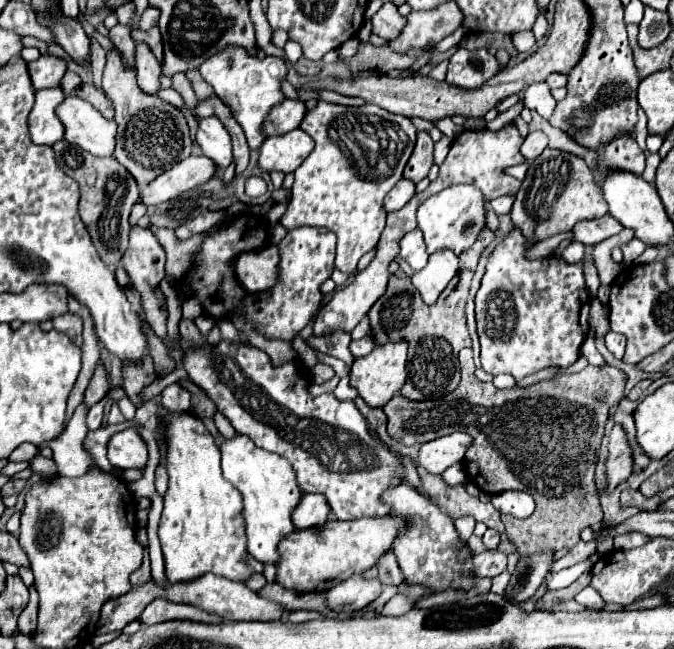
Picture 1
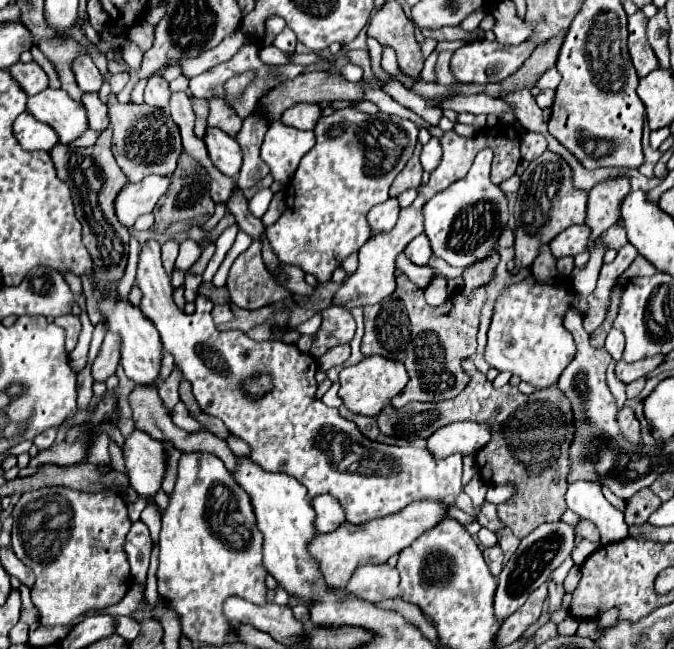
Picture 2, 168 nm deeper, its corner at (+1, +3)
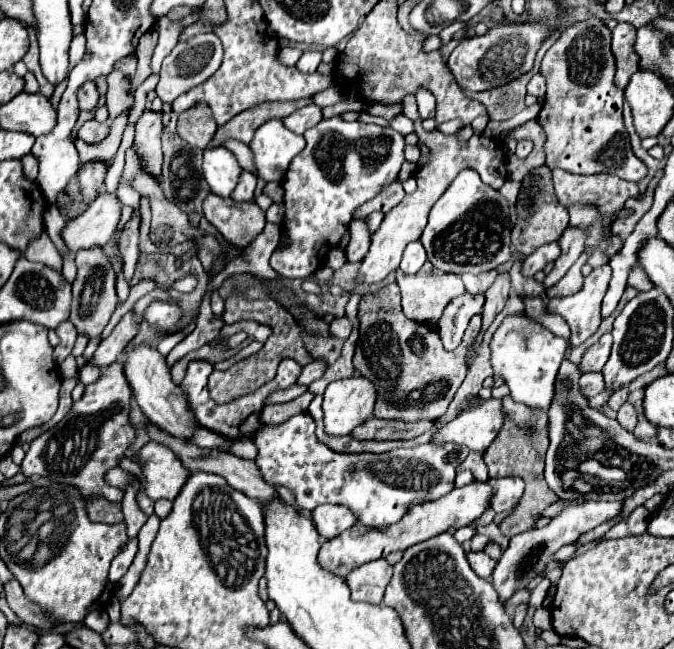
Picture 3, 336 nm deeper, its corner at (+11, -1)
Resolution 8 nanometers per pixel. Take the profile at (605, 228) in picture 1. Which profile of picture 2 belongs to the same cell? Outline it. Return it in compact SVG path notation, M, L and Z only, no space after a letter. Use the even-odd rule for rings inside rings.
M572 225L566 231L562 231L556 239L550 241L550 251L556 259L566 257L566 255L578 255L586 251L586 241L588 241L590 229L586 225Z

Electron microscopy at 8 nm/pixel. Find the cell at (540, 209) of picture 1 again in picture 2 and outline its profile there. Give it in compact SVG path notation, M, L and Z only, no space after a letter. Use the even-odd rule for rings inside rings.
M546 151L538 159L534 159L528 165L528 169L522 173L518 201L514 207L516 259L514 259L514 269L510 273L516 275L520 269L530 267L534 257L538 255L540 245L550 243L558 233L562 233L570 225L582 225L586 219L586 201L588 201L588 195L584 191L574 189L572 171L560 155Z

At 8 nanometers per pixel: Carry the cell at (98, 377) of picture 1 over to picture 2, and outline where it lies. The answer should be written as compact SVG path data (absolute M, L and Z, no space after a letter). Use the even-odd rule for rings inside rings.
M108 331L100 347L100 353L92 363L92 377L96 381L106 381L110 375L116 373L116 367L118 367L118 335L110 335Z

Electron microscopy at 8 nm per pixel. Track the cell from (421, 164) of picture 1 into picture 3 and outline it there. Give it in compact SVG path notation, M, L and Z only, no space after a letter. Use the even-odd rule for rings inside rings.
M396 179L388 185L388 189L380 191L380 195L376 195L376 199L370 199L368 203L364 203L364 207L360 207L360 211L356 211L356 217L368 217L372 211L382 211L388 213L394 205L398 205L404 197L404 189L402 189L402 181Z

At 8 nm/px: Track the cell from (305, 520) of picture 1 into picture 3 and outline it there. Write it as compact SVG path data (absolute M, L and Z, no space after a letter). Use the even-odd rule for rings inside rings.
M324 503L312 511L312 521L324 539L332 539L352 527L356 523L356 517L344 505Z

